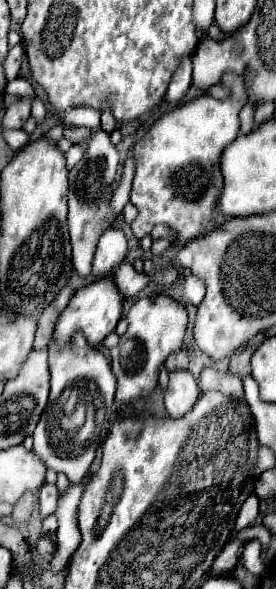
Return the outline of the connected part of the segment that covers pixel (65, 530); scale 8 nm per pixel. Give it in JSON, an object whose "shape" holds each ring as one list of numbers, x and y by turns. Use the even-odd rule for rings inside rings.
{"shape":[[70,484,68,490,58,500,58,508,54,512,54,516,58,518,56,554,52,558,52,570,54,572,60,572,66,568,72,550,76,550,76,544,80,544,78,504,82,498,82,490,84,490,82,484]]}

